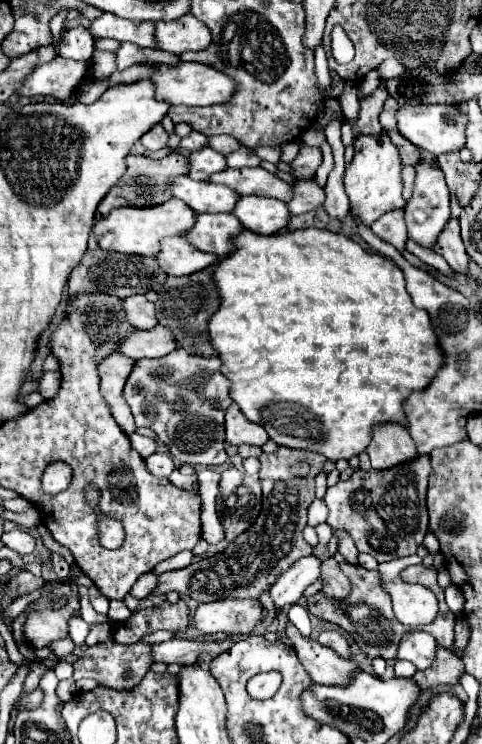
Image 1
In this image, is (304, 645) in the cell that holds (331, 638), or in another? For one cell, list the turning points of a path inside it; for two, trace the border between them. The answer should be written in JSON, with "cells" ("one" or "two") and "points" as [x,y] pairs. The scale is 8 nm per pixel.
{"cells":"two","points":[[316,638],[320,644],[331,648],[339,657],[346,660],[354,658]]}

